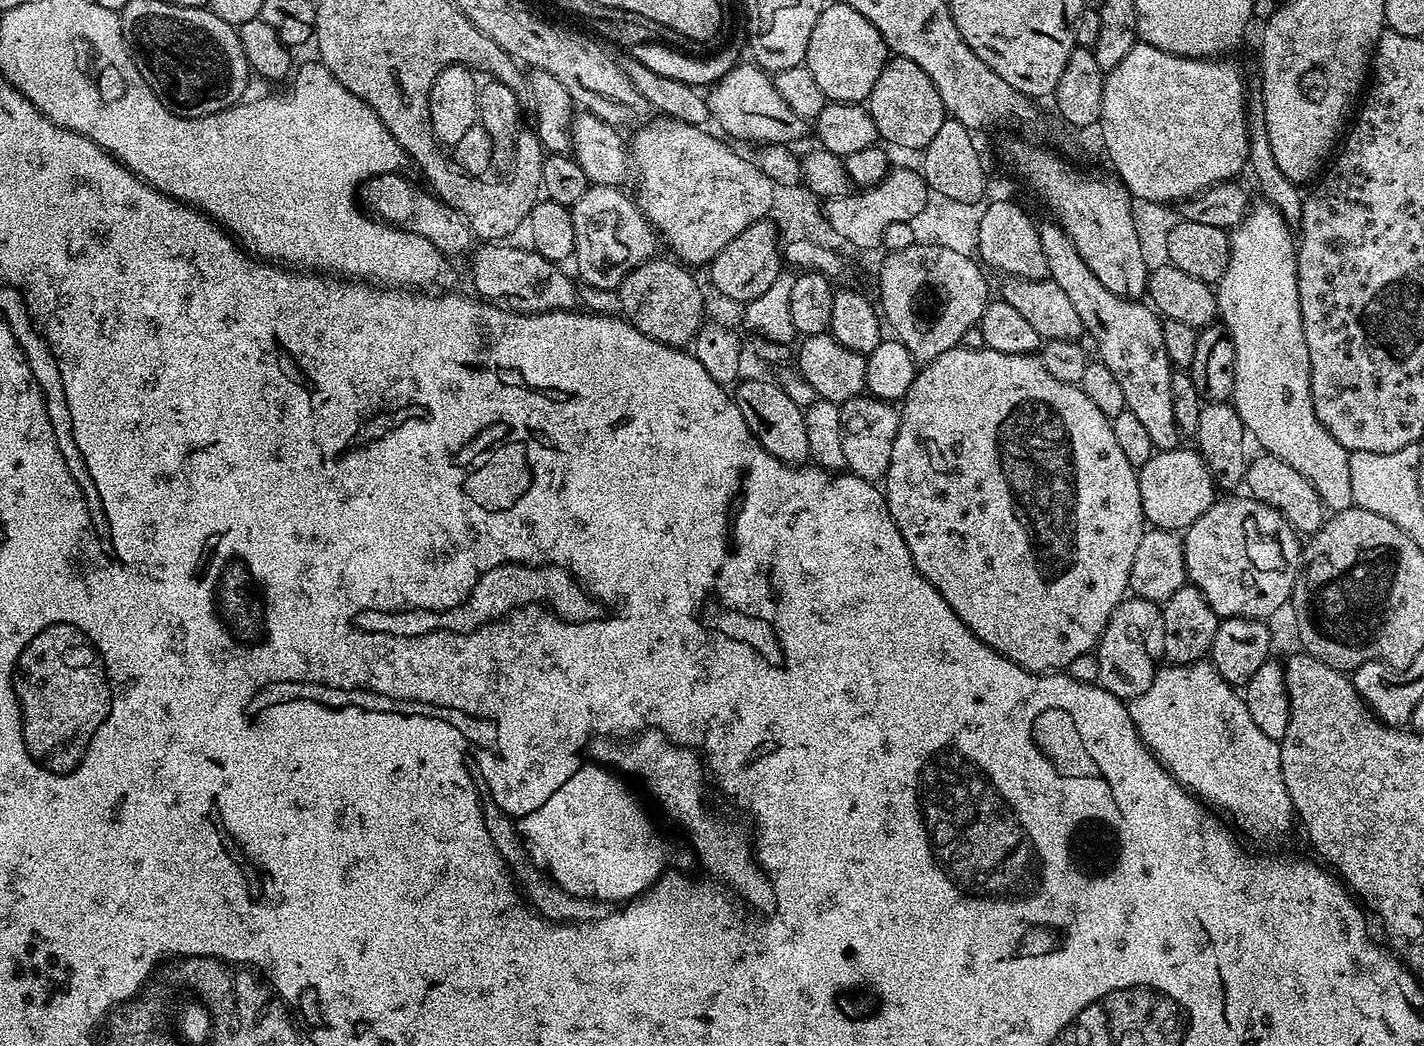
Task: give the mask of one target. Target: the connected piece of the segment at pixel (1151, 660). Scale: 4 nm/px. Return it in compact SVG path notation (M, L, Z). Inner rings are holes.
M1137 596L1121 600L1119 606L1115 608L1114 614L1108 619L1106 630L1100 636L1100 641L1094 652L1099 674L1096 678L1100 687L1126 702L1140 697L1153 684L1156 669L1159 668L1160 661L1164 657L1164 648L1164 617L1161 607L1155 601Z

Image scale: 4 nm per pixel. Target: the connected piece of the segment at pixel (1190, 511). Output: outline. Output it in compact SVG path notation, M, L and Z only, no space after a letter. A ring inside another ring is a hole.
M1192 446L1153 451L1152 457L1138 469L1138 490L1142 494L1145 521L1151 527L1164 528L1168 532L1186 530L1218 499L1210 470L1203 456Z

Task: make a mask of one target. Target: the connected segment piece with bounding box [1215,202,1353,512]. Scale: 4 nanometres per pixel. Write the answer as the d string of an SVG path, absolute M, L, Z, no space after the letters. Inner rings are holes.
M1260 202L1260 205L1253 207L1245 216L1241 224L1237 224L1231 229L1230 239L1228 241L1228 265L1218 281L1218 287L1215 289L1216 306L1219 315L1222 317L1222 323L1227 328L1230 338L1234 342L1234 390L1230 397L1230 403L1236 409L1238 418L1242 418L1247 435L1252 436L1261 444L1263 451L1270 456L1282 458L1298 474L1302 474L1311 484L1316 485L1316 492L1324 501L1325 509L1332 512L1340 512L1343 508L1349 507L1353 503L1351 494L1350 470L1348 469L1349 451L1342 447L1334 437L1318 422L1318 414L1314 414L1314 402L1310 394L1310 354L1306 350L1306 334L1302 334L1302 310L1300 309L1300 299L1298 298L1298 278L1296 277L1296 245L1293 231L1285 223L1280 212L1272 204Z

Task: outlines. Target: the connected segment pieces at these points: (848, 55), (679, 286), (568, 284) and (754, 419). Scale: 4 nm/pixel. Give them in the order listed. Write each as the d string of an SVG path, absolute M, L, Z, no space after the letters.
M832 2L822 10L814 34L810 34L806 67L814 74L818 87L829 101L859 104L867 101L870 90L874 90L874 82L878 82L878 74L882 74L889 59L888 47L876 27L866 22L858 10Z
M672 258L660 259L650 259L626 274L618 289L620 312L642 334L671 348L684 348L693 343L706 323L706 292L685 265Z
M484 242L479 246L472 256L472 284L483 299L509 312L526 314L567 312L577 307L577 281L572 281L557 261L542 258L542 254L528 246L515 248L512 242Z
M768 378L759 380L741 379L734 388L734 399L746 426L758 438L758 442L767 452L774 454L784 464L800 466L810 457L810 441L806 438L805 409L796 405L796 400L784 388L779 388Z

